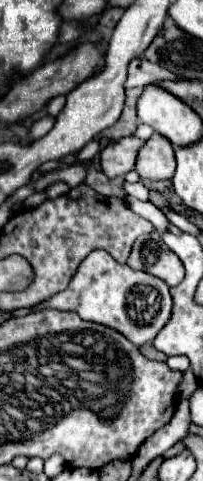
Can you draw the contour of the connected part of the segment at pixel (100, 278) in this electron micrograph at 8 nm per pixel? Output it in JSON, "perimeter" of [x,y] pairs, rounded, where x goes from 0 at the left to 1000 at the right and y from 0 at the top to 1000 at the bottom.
{"perimeter":[[[468,520],[409,541],[330,603],[172,634],[167,642],[172,649],[232,640],[360,644],[409,665],[567,682],[685,723],[704,715],[744,715],[764,707],[764,694],[833,669],[842,636],[852,628],[833,595],[803,582],[724,565],[665,565],[626,549],[567,545],[517,520]]]}

